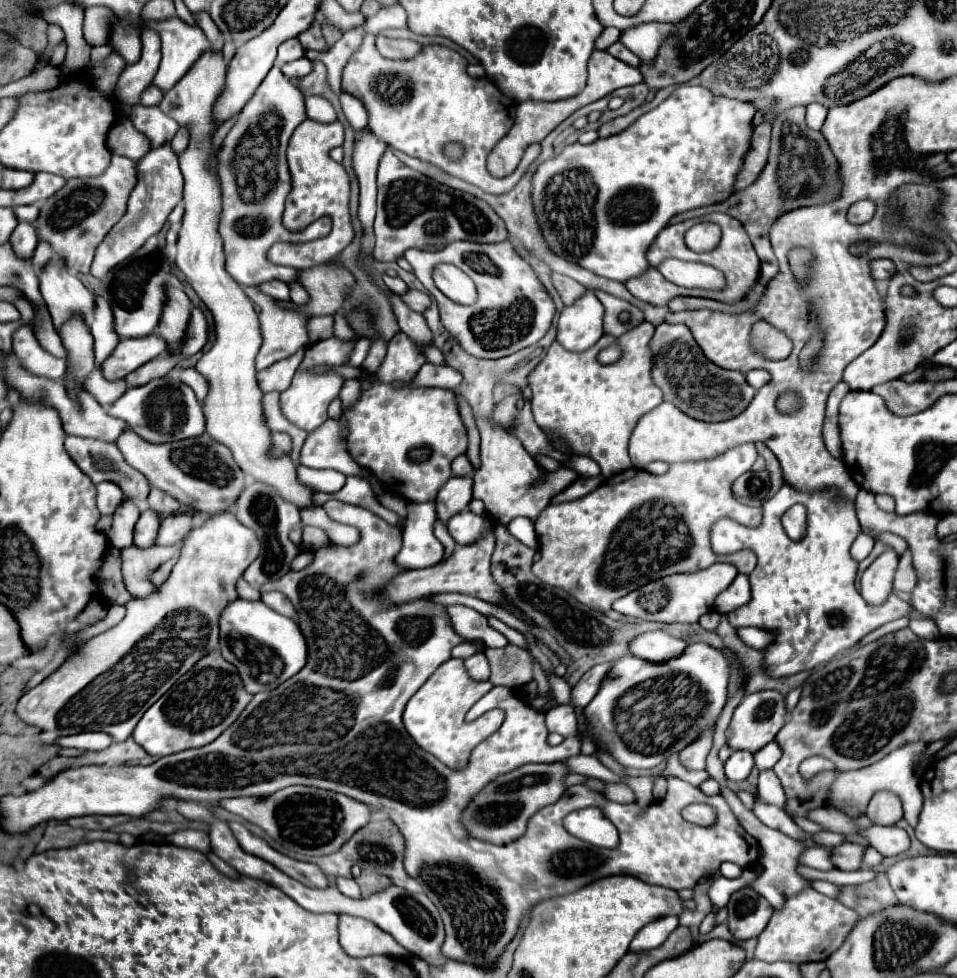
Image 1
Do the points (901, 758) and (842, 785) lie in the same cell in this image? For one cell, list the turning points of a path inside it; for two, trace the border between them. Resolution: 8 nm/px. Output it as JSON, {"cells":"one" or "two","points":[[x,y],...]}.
{"cells":"one","points":[[873,778]]}

